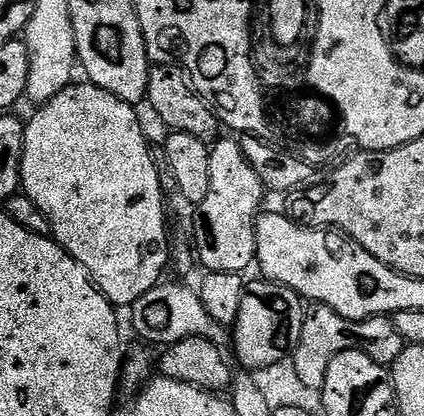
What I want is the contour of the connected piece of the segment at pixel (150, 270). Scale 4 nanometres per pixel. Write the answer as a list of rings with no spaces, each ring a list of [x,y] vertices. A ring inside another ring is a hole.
[[[71,83],[64,91],[60,91],[60,95],[56,95],[56,99],[41,106],[37,110],[38,114],[30,122],[28,120],[25,122],[26,138],[22,152],[22,184],[20,189],[25,196],[32,199],[32,203],[36,203],[36,207],[40,207],[40,211],[44,211],[50,224],[53,240],[57,241],[68,255],[72,255],[72,259],[79,261],[90,272],[90,278],[98,286],[99,291],[110,300],[111,305],[131,307],[141,296],[144,296],[146,292],[163,280],[162,272],[166,269],[166,263],[168,267],[168,262],[172,257],[171,246],[166,246],[166,209],[162,206],[164,194],[157,178],[156,167],[152,163],[151,142],[146,142],[146,133],[142,130],[141,123],[138,122],[137,112],[139,110],[127,101],[116,99],[116,95],[112,95],[100,87],[89,83],[81,84]]]

